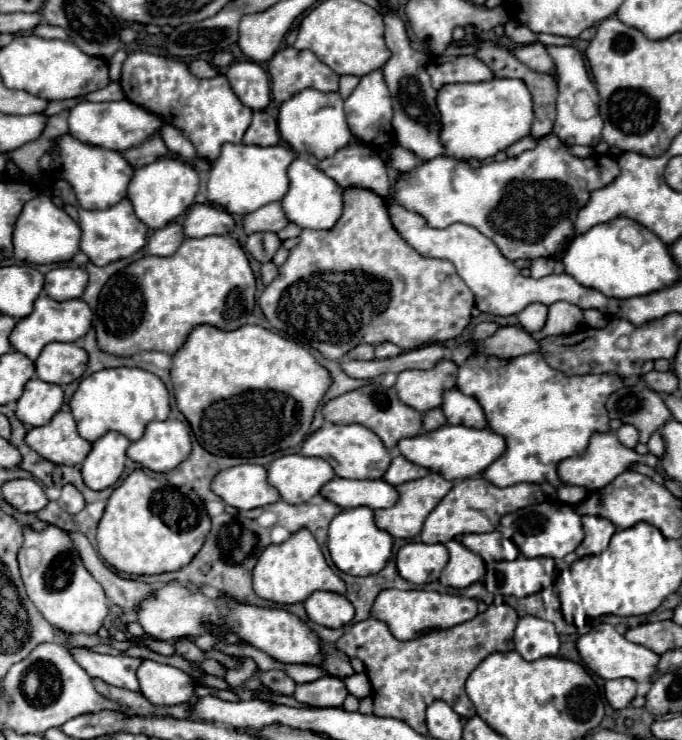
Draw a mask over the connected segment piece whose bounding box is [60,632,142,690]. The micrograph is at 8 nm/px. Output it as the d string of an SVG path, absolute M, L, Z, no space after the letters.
M60 632L60 644L66 646L66 650L72 654L72 658L90 674L98 676L100 680L126 688L126 690L138 690L138 680L136 680L136 668L140 666L142 658L130 658L124 654L98 654L88 648L78 648L70 644L70 634Z

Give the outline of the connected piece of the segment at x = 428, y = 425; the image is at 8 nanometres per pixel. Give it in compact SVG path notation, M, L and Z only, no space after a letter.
M434 408L434 410L428 410L426 414L424 414L424 428L430 432L430 430L436 430L436 428L440 428L440 426L444 426L446 424L446 418L444 418L444 412L442 412L442 408Z

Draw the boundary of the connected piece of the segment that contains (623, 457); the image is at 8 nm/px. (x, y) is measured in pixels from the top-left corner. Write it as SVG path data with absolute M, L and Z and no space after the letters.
M594 434L590 438L590 444L586 448L586 452L582 456L574 456L574 458L566 458L558 464L558 476L564 484L568 486L584 486L586 490L594 492L594 490L600 490L604 488L606 484L610 484L618 474L622 474L624 470L630 468L630 464L646 464L646 466L652 466L656 468L658 466L658 458L654 454L636 454L634 450L622 446L618 442L618 438L614 434Z

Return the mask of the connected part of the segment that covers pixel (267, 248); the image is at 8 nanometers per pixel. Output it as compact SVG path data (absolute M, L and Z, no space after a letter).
M260 232L260 234L250 234L246 242L246 250L258 260L258 262L270 262L276 250L282 246L280 238L276 232Z

